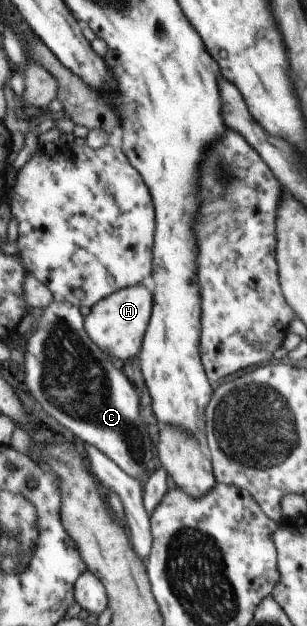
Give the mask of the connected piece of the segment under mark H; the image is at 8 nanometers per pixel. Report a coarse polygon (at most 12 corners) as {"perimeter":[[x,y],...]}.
{"perimeter":[[141,283],[100,299],[89,339],[113,359],[143,343],[153,295]]}

